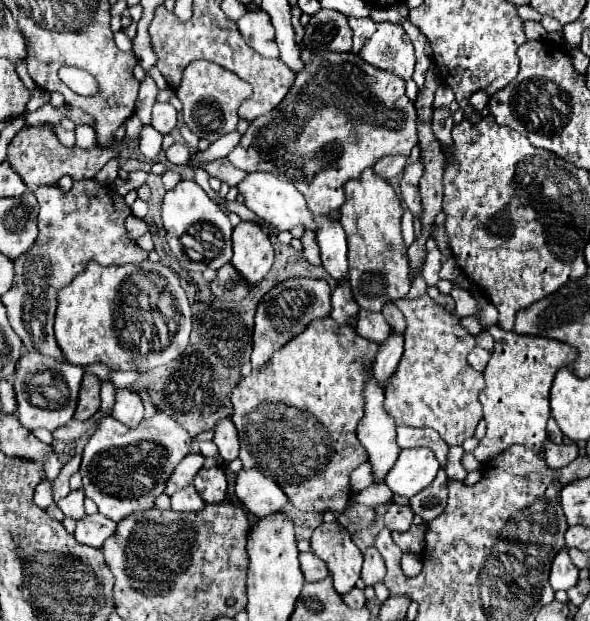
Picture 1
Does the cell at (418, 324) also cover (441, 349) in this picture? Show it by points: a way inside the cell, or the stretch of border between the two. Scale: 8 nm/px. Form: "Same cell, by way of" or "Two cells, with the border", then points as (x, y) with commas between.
Same cell, by way of (426, 324)

